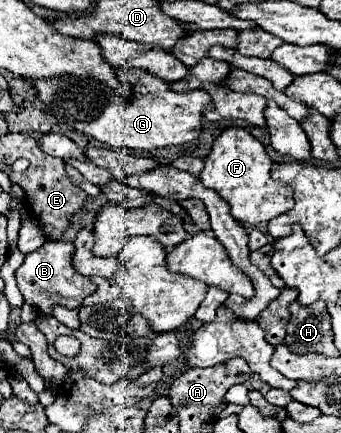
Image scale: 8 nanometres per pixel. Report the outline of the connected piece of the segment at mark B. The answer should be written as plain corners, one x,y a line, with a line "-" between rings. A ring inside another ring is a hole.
46,241
40,249
28,253
24,263
16,269
16,281
18,281
18,287
24,295
24,299
28,305
38,309
38,313
50,315
54,305
62,305
66,309
78,309
82,305
84,297
88,297
96,291
96,285
72,267
72,255
74,255
72,243

